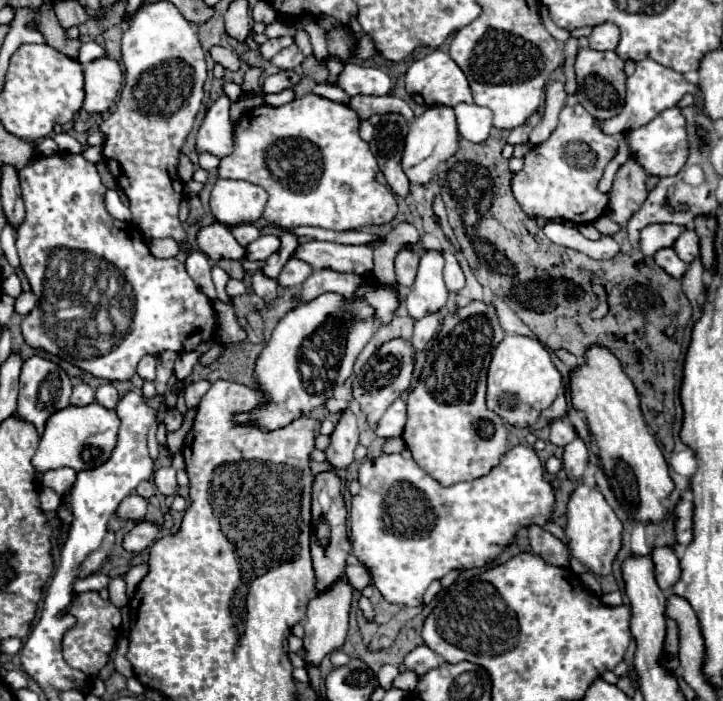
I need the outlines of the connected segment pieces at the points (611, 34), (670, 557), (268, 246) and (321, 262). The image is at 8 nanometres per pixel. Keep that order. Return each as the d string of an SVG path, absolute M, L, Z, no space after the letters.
M598 24L588 40L592 50L616 50L620 42L620 30L616 24Z
M654 548L652 552L652 562L654 562L654 574L658 586L668 592L680 578L680 566L678 558L672 548Z
M260 236L256 242L250 242L246 246L246 258L250 260L266 260L280 248L280 238L278 236Z
M310 240L298 246L296 258L308 262L312 268L354 272L358 276L370 276L374 270L372 250L366 246L344 246L336 242Z

